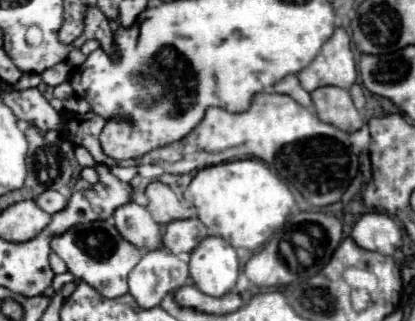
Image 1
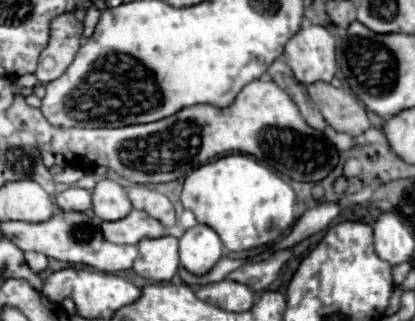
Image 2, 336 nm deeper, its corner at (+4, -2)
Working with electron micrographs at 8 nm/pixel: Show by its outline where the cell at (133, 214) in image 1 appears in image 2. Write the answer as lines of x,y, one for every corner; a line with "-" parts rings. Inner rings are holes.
106,178
98,182
98,186
92,192
92,198
94,198
92,210
100,220
116,222
128,216
128,212
132,212
132,202
128,200
126,188
116,184
114,180

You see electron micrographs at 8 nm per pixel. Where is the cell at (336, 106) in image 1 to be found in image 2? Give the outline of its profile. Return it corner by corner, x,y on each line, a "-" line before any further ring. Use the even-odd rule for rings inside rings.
316,82
308,86
308,94
312,102
322,112
324,120
336,130
346,132
350,136
358,136
370,128
364,104
352,94
334,88
326,82

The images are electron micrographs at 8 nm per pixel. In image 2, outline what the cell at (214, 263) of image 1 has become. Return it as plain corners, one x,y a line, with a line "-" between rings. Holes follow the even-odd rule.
196,224
180,238
180,264
194,276
208,274
222,258
222,240
206,224

